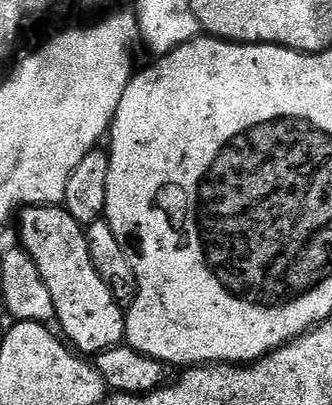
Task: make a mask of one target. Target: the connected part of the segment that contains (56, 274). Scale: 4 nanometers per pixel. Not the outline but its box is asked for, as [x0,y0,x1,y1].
[17,204,126,356]

